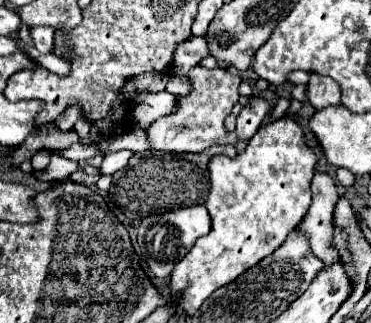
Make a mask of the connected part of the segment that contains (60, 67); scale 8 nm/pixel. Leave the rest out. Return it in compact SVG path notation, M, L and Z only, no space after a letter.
M54 53L42 55L42 59L40 59L40 65L42 65L44 69L48 69L48 71L52 71L52 73L60 75L60 77L66 77L66 75L70 75L70 71L72 71L72 65L70 65L68 61L60 59L60 57L58 57L58 55L54 55Z

